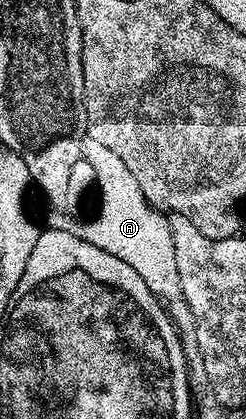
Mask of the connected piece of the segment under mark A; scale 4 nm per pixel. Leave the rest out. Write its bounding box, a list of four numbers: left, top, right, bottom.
[74,141,207,387]

